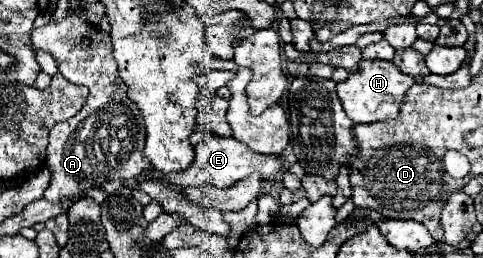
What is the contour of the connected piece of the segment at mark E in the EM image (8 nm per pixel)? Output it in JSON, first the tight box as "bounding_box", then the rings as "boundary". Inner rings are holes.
{"bounding_box":[172,135,284,187],"boundary":[[[210,135],[208,139],[200,141],[194,147],[194,163],[188,167],[188,171],[182,171],[180,175],[172,175],[172,183],[180,187],[198,187],[198,185],[230,187],[250,173],[258,173],[262,177],[278,177],[284,173],[284,159],[280,155],[254,153],[250,147],[236,141],[234,137]]]}

